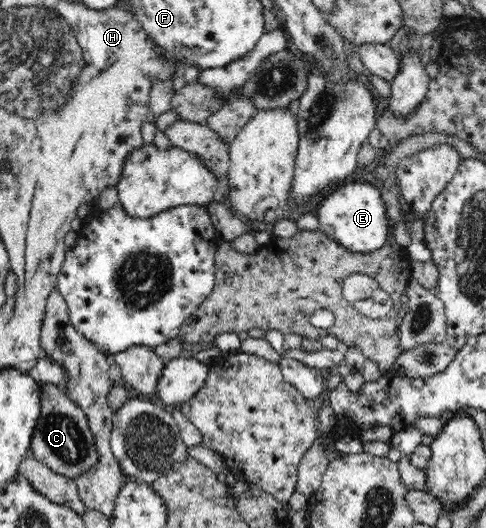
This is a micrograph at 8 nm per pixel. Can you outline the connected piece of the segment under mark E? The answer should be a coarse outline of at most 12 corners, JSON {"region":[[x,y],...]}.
{"region":[[359,178],[327,194],[319,230],[353,252],[389,238],[382,193]]}

